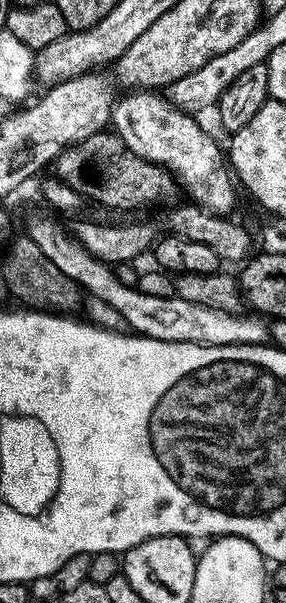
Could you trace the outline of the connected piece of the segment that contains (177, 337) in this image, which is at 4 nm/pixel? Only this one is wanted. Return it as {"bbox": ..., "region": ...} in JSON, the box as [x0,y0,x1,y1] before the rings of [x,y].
{"bbox":[29,225,269,347],"region":[[[41,225],[29,237],[37,237],[36,245],[69,277],[72,284],[84,287],[95,299],[100,299],[107,307],[112,307],[129,326],[132,332],[145,339],[169,341],[170,343],[201,343],[205,347],[237,347],[241,343],[263,345],[269,339],[268,324],[262,318],[243,319],[239,315],[221,313],[193,301],[178,297],[169,299],[149,297],[139,291],[138,286],[126,287],[117,281],[114,270],[100,259],[94,259],[66,230],[55,233],[53,225]]]}

